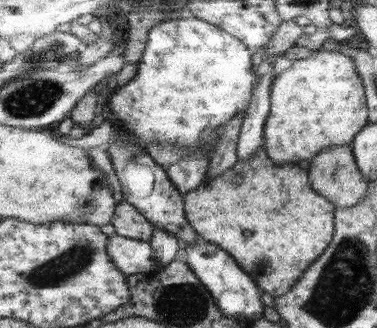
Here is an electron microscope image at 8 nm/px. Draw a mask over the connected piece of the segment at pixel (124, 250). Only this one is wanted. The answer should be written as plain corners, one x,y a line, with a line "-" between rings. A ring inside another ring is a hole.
114,233
110,235
107,251
113,263
127,276
161,272
156,271
157,257
151,241
141,241

